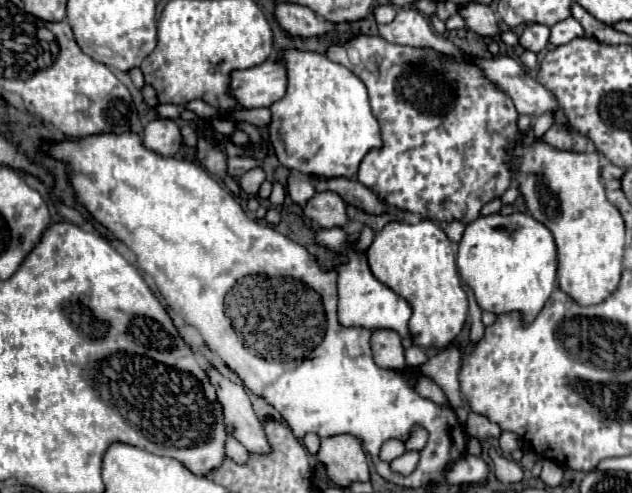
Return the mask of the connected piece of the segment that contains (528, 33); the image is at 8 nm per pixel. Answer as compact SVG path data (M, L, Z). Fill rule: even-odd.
M531 23L519 35L519 45L523 49L539 53L539 51L543 51L547 47L547 43L549 43L547 39L549 39L549 27L539 25L539 23Z

